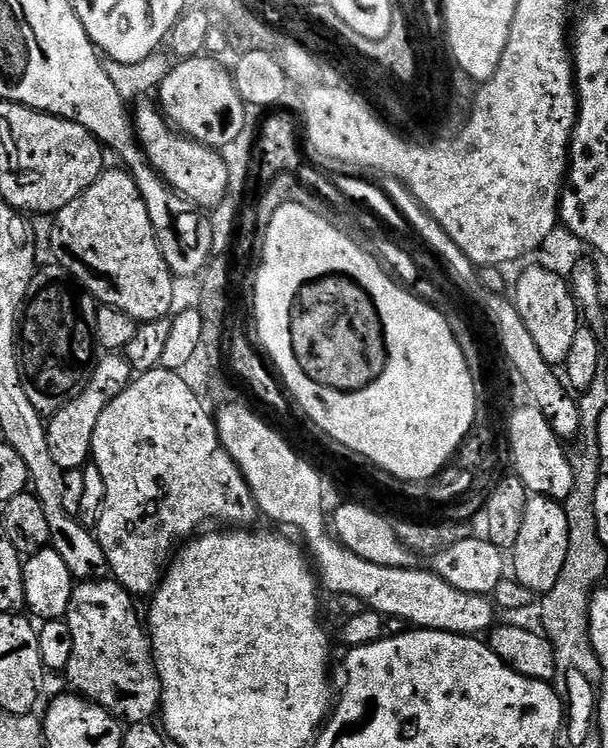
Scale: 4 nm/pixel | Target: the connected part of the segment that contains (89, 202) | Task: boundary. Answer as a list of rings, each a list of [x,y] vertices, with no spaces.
[[[105,170],[82,195],[70,202],[70,206],[55,213],[54,254],[57,264],[67,270],[73,280],[100,304],[114,306],[114,310],[130,314],[130,318],[137,322],[163,320],[171,313],[175,279],[156,240],[154,226],[150,222],[150,210],[146,210],[146,202],[138,190],[136,177],[131,171],[119,171]]]

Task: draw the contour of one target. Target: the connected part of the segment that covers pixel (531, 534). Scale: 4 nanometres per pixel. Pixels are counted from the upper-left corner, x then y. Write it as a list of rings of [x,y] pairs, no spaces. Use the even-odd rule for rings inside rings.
[[[529,495],[526,502],[526,515],[522,517],[522,531],[518,542],[510,549],[510,568],[514,578],[526,586],[533,594],[543,594],[554,590],[558,574],[566,563],[566,550],[570,546],[570,526],[566,522],[566,510],[559,500],[545,496]]]

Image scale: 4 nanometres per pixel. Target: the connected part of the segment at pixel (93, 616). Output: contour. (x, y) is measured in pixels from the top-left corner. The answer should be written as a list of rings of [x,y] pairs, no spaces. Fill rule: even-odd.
[[[115,579],[86,580],[72,589],[66,617],[70,631],[74,633],[74,655],[66,679],[72,683],[71,691],[105,708],[111,716],[125,725],[147,724],[160,711],[160,675],[156,672],[156,657],[152,654],[152,641],[145,621],[136,613],[137,601],[132,593]]]

